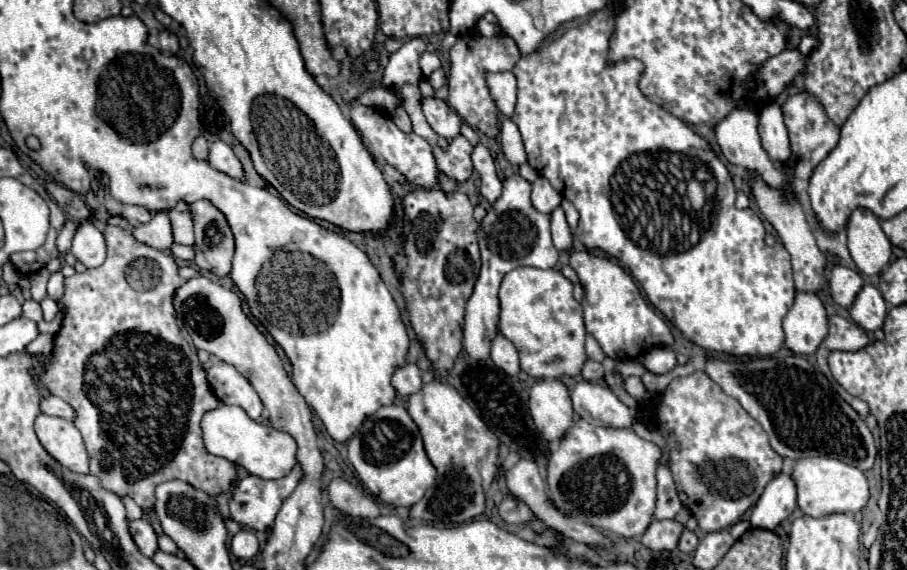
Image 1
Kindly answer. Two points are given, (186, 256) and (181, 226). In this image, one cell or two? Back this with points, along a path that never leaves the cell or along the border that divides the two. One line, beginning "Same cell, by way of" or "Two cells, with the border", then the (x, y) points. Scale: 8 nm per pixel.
Two cells, with the border (173, 243), (194, 247)

